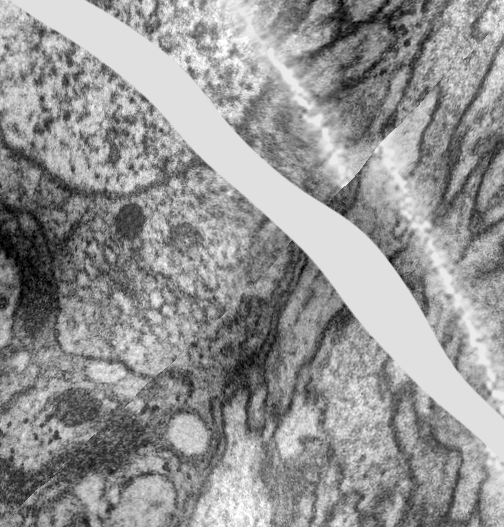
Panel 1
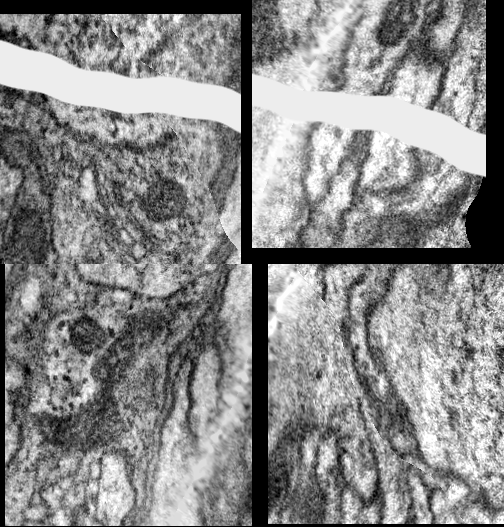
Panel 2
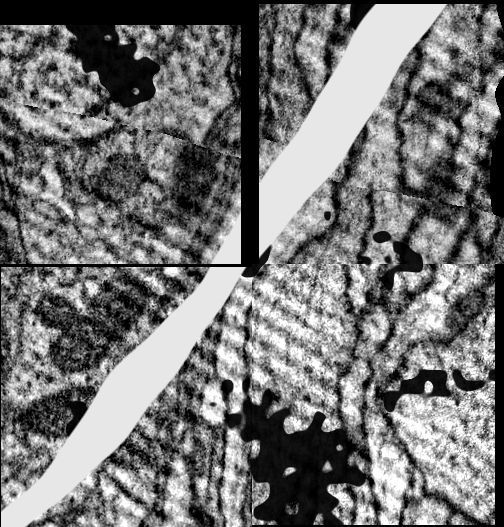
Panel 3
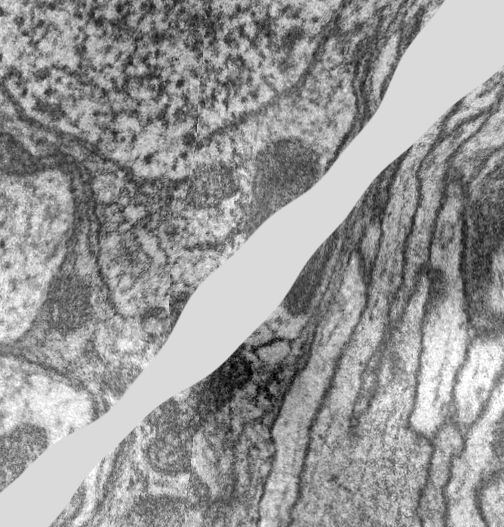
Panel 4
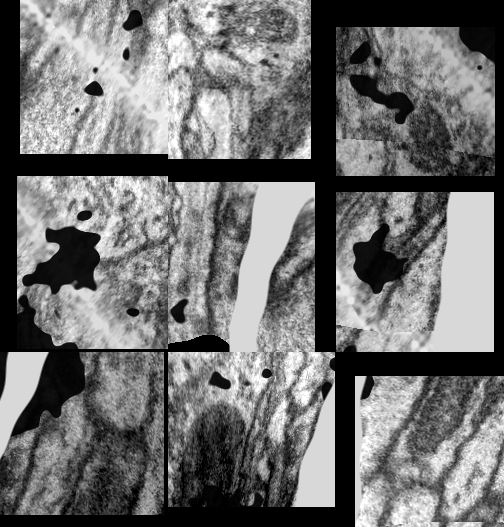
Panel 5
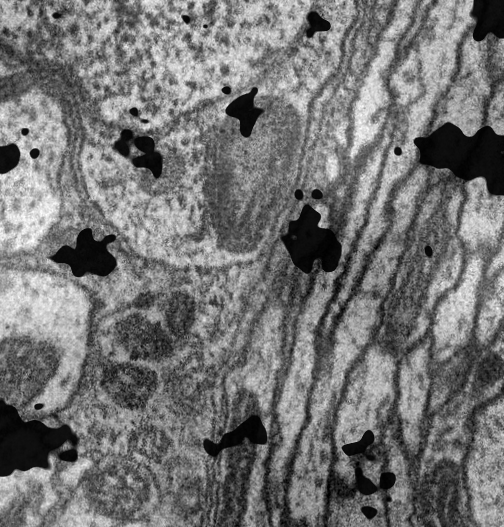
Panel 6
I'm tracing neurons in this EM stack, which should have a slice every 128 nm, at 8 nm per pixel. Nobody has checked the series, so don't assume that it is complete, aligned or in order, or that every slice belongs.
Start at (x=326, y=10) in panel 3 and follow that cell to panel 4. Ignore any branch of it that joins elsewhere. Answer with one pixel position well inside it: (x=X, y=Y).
(x=433, y=168)

